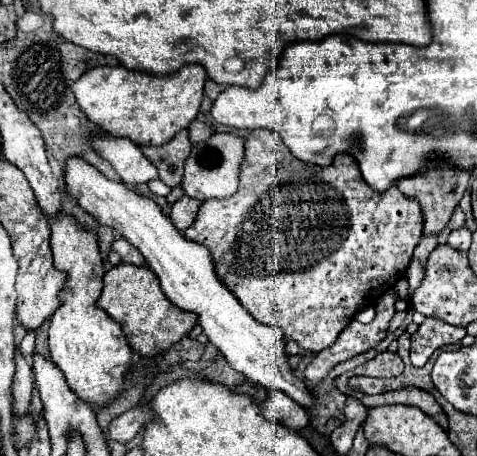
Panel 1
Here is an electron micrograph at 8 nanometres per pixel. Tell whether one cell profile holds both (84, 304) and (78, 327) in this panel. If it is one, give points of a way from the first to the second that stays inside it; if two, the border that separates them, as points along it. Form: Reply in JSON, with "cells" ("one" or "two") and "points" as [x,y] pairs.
{"cells":"one","points":[[79,316]]}

